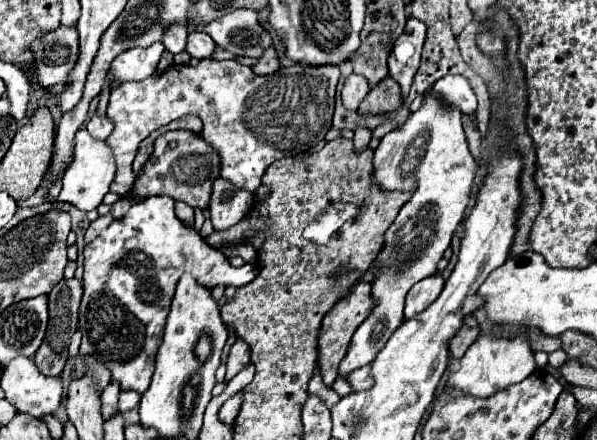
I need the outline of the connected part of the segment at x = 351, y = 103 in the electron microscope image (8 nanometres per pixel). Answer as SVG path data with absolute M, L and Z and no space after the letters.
M350 74L344 82L344 88L342 88L342 104L348 110L358 110L360 102L366 98L368 92L370 92L368 80L358 74Z

